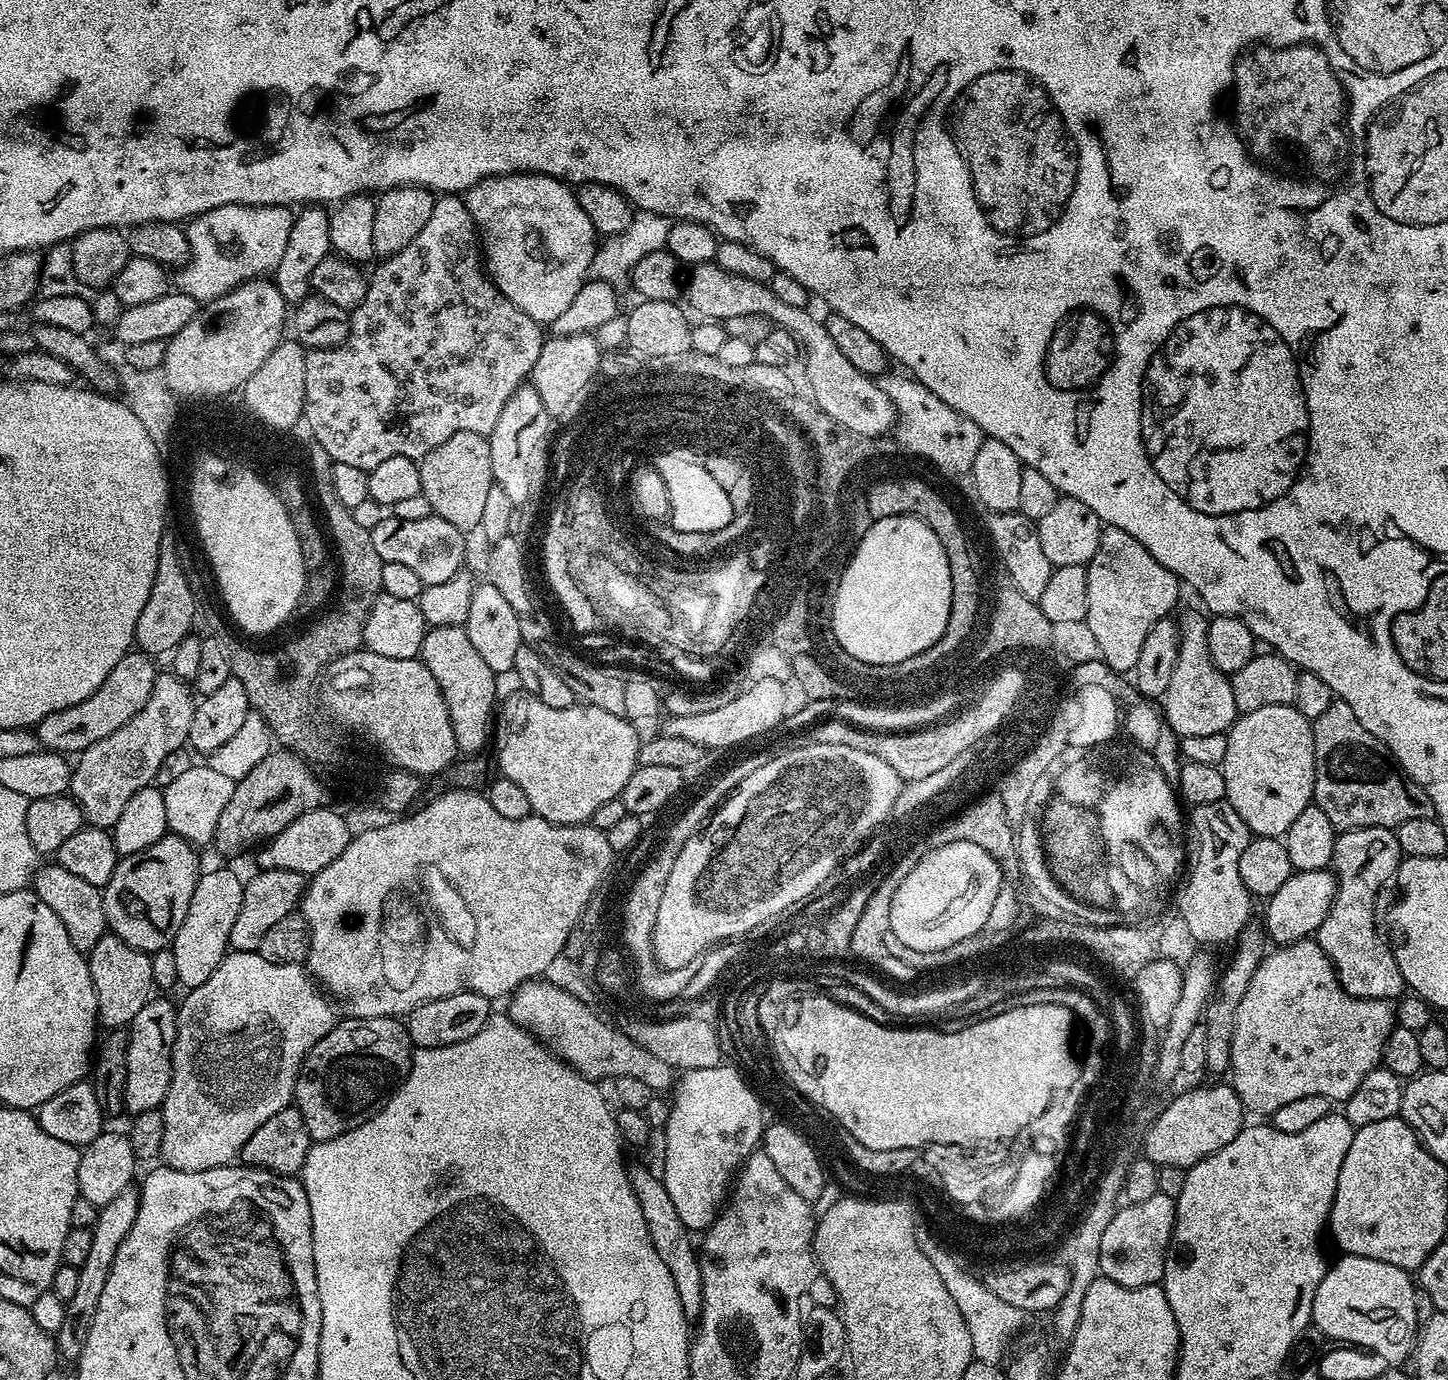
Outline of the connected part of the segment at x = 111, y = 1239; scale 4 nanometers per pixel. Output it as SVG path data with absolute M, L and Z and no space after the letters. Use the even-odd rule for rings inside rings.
M129 1190L118 1194L114 1202L97 1211L96 1223L92 1225L88 1237L89 1254L79 1266L78 1286L74 1290L74 1298L66 1301L66 1318L62 1318L62 1326L54 1334L56 1355L61 1361L79 1361L86 1346L86 1334L90 1334L90 1326L94 1322L94 1314L98 1314L98 1298L102 1298L106 1278L110 1278L110 1266L114 1266L114 1254L118 1254L118 1246L122 1246L126 1234L130 1234L130 1226L134 1226L134 1218L138 1218L139 1205L139 1191Z

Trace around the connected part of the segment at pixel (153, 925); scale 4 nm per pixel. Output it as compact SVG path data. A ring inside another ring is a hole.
M166 834L138 854L120 856L116 861L116 869L110 882L104 889L104 913L108 923L107 931L113 936L122 938L126 946L134 946L140 952L154 953L169 947L178 934L178 926L182 926L182 918L186 918L186 910L190 907L190 898L194 894L194 886L202 871L200 856L189 840L180 836Z

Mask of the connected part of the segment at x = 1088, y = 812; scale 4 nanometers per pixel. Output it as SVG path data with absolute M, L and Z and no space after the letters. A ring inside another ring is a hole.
M1059 798L1043 811L1044 855L1051 873L1072 897L1092 907L1107 907L1114 897L1107 880L1106 854L1100 839L1100 822L1091 808L1083 808Z

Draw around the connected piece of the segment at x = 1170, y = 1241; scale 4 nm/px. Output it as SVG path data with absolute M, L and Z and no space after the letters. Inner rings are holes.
M1156 1192L1154 1198L1146 1198L1146 1202L1117 1207L1114 1218L1110 1218L1110 1226L1106 1226L1106 1234L1102 1234L1100 1276L1127 1288L1160 1284L1164 1279L1168 1250L1174 1244L1175 1226L1175 1199L1162 1192Z

